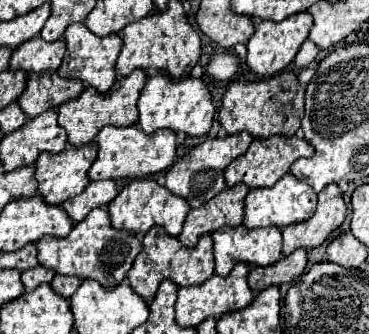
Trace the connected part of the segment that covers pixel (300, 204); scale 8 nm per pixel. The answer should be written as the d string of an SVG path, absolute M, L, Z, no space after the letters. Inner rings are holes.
M286 173L286 175L284 175L276 185L272 185L272 187L250 189L250 193L246 195L244 225L246 225L248 229L268 227L268 225L286 227L286 225L292 225L292 223L310 219L310 215L314 213L314 207L316 207L316 193L314 193L314 189L310 189L310 185L306 185L302 179L296 179L292 173Z

